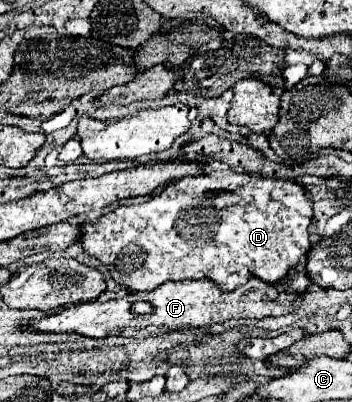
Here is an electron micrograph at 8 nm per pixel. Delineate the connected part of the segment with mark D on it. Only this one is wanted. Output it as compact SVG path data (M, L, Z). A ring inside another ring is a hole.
M212 161L206 165L205 169L196 174L196 176L186 176L182 180L176 180L172 184L168 184L160 194L156 194L154 198L150 198L148 202L142 202L142 204L130 204L130 206L118 206L116 210L100 216L96 220L96 224L92 222L84 222L82 228L80 228L80 244L84 248L86 254L90 254L92 258L100 260L112 274L112 278L116 280L118 286L130 290L130 292L142 292L142 290L152 290L152 288L158 288L160 284L168 282L168 280L200 280L200 278L208 278L216 284L218 290L224 290L224 292L232 292L236 290L238 286L246 284L252 276L268 282L268 284L278 284L286 278L288 270L294 268L300 258L310 250L310 232L308 232L308 226L312 222L312 200L306 192L306 188L302 184L298 184L296 180L277 179L277 178L254 178L250 174L244 172L237 173L232 172L227 164L218 161ZM211 191L213 194L206 196L206 192Z

